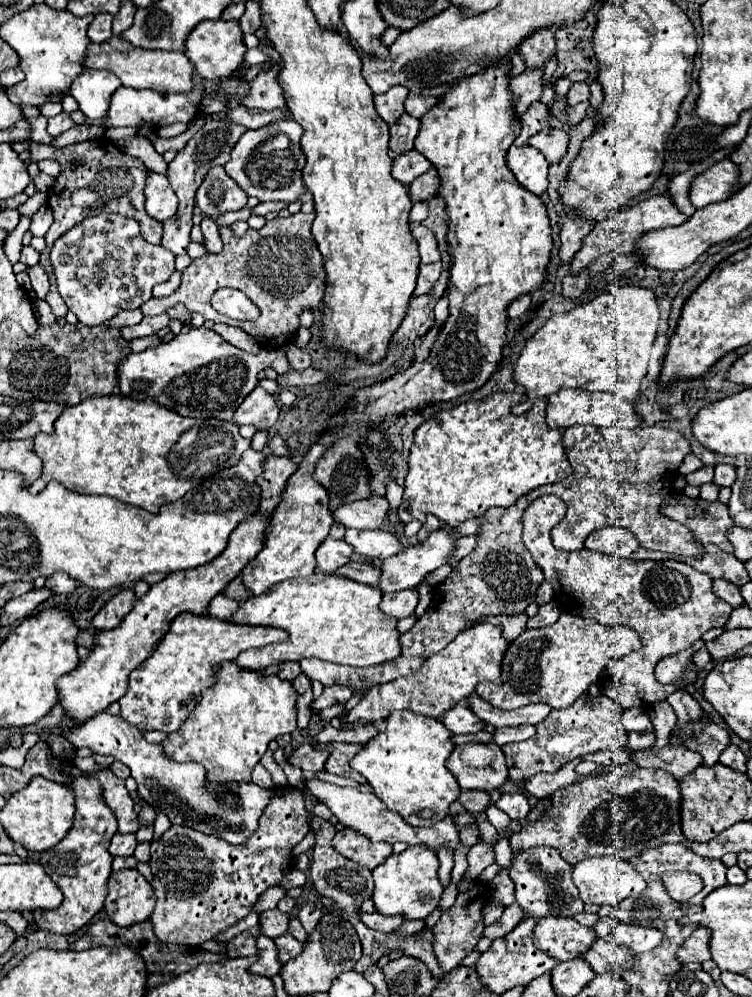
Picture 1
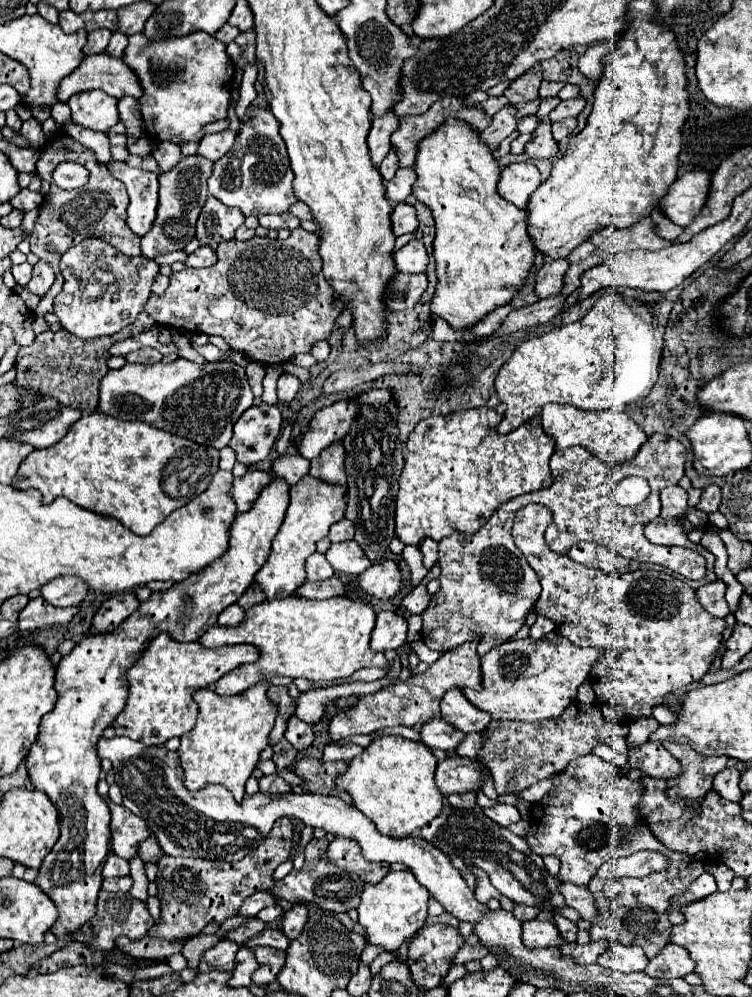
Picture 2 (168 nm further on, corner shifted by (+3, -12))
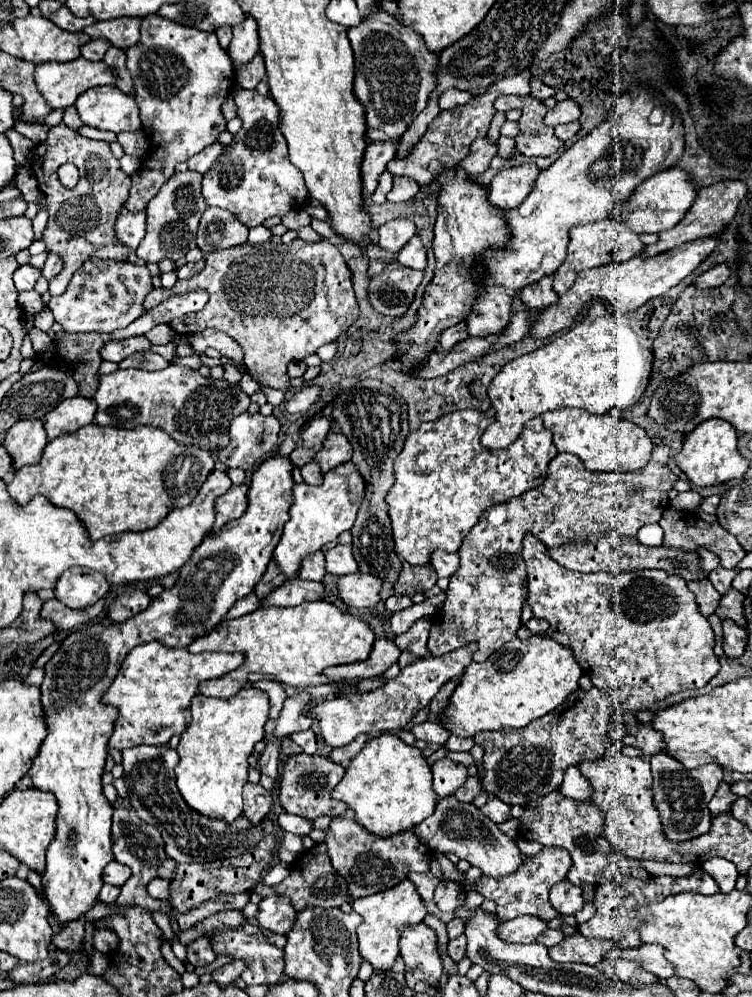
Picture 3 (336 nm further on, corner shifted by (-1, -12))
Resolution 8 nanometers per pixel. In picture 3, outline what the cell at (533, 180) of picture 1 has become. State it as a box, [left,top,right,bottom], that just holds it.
[489,163,539,209]

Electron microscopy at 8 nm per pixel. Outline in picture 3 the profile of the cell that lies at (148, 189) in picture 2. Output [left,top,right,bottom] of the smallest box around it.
[115,211,145,251]

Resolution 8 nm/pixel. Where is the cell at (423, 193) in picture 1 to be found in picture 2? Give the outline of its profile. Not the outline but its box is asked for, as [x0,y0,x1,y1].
[391,203,417,237]

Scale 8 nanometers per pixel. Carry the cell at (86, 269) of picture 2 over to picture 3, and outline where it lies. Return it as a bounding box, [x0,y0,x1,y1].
[47,261,151,333]

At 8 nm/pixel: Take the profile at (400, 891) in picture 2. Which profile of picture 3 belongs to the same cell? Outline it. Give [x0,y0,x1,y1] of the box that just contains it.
[353,879,427,973]

